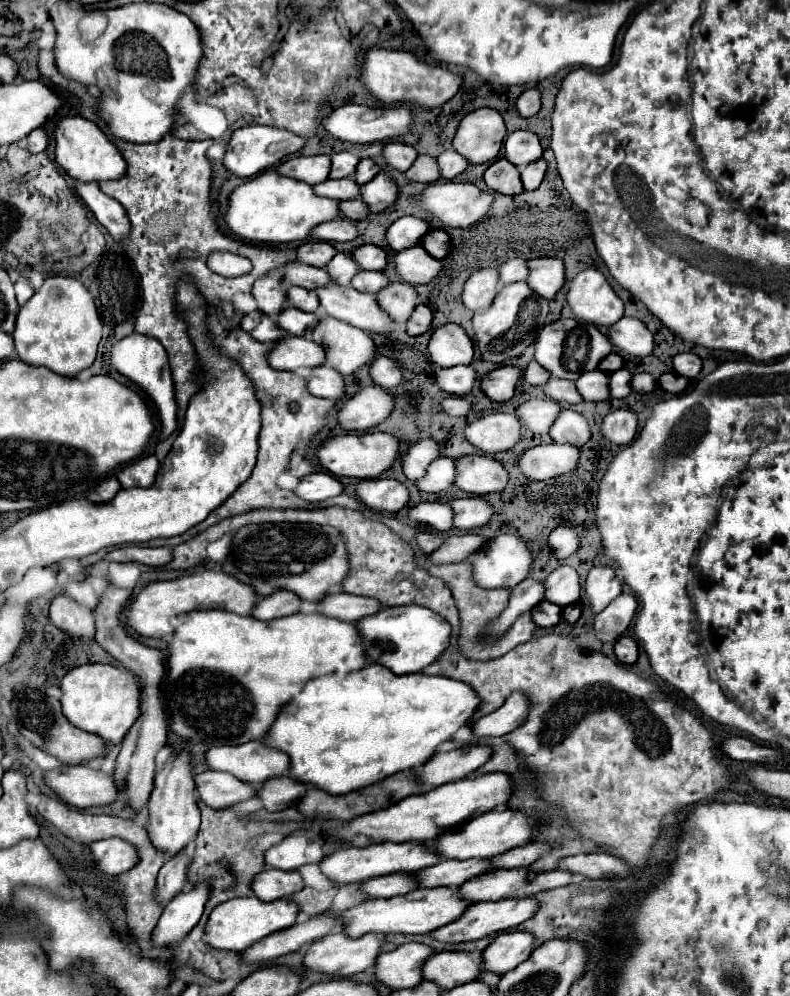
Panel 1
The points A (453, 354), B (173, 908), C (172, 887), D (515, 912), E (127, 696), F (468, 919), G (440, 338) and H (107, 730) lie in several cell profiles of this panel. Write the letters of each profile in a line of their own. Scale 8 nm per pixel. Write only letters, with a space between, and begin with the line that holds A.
A G
B
C
D F
E H

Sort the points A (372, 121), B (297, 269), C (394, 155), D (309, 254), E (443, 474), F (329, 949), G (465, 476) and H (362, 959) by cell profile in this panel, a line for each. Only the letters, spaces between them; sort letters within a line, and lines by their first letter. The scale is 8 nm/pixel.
A
B
C
D
E
F H
G

